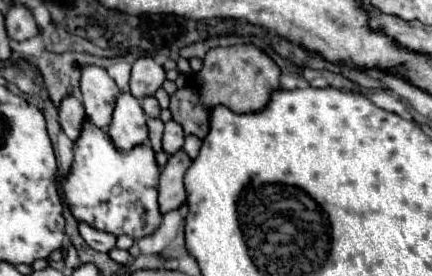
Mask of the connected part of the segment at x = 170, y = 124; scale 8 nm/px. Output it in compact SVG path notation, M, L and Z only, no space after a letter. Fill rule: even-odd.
M176 120L166 122L162 146L164 146L164 152L168 154L176 154L184 146L184 130L180 128L180 124L176 124Z

